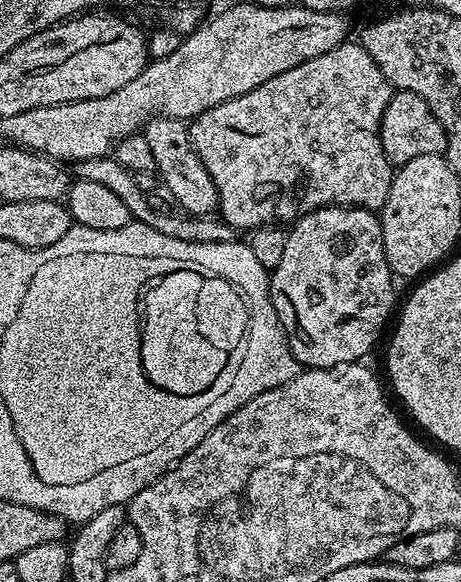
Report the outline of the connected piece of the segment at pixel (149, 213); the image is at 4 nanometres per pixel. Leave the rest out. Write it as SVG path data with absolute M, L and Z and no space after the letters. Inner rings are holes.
M112 154L100 155L94 159L78 159L72 164L72 174L77 179L83 181L95 181L98 185L103 185L111 189L111 193L116 193L123 200L123 205L127 205L130 216L136 222L143 225L151 225L151 229L159 229L159 233L164 233L167 237L173 237L175 241L181 243L232 243L235 239L235 232L231 225L227 225L225 220L213 215L190 215L188 213L178 213L173 211L156 211L150 196L143 189L135 185L133 172L123 169L119 161L115 161Z

